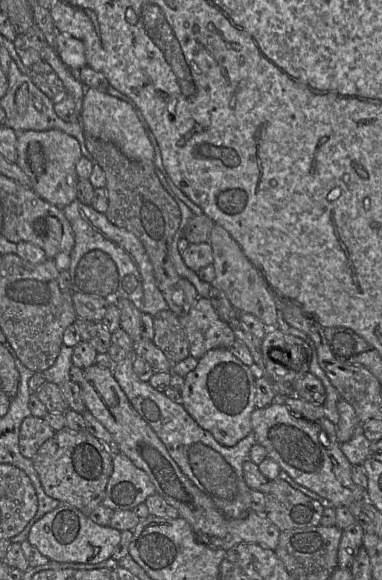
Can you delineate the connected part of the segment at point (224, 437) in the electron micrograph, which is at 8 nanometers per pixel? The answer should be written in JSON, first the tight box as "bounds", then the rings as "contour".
{"bounds":[180,348,256,447],"contour":[[[228,348],[209,350],[198,359],[196,368],[184,377],[184,384],[180,391],[181,404],[197,424],[209,431],[220,444],[233,447],[252,432],[251,415],[256,409],[256,372],[254,367],[245,365]]]}

